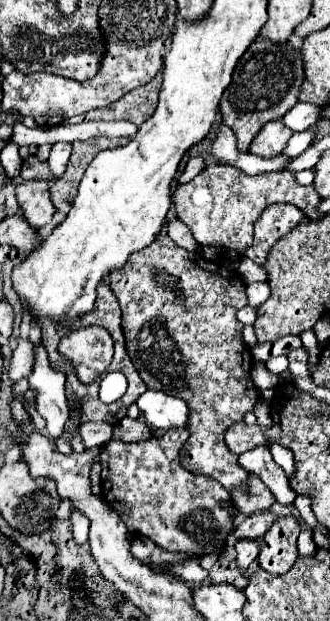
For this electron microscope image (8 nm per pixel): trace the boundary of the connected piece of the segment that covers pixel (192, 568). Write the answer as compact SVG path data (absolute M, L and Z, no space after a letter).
M182 561L182 565L174 565L174 569L166 569L166 571L192 583L202 583L208 579L208 571L204 571L198 565L198 561Z

